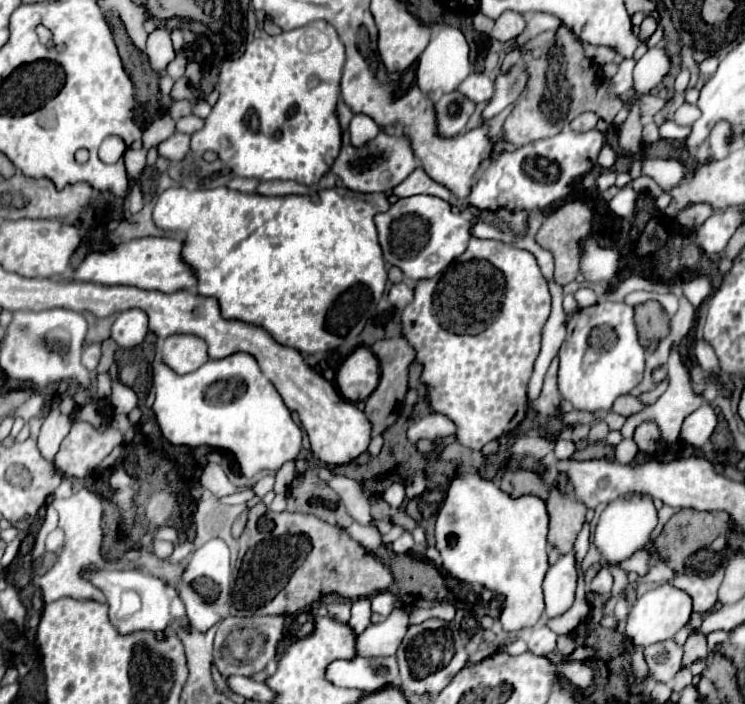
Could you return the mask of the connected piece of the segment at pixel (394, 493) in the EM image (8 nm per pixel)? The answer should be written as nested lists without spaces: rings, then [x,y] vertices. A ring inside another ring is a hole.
[[[393,483],[391,487],[385,489],[385,493],[381,497],[391,505],[391,509],[399,509],[403,499],[405,499],[405,485],[403,483]]]

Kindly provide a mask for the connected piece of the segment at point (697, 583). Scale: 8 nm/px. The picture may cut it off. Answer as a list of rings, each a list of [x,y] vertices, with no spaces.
[[[719,565],[713,575],[691,573],[691,575],[675,577],[673,585],[689,593],[693,599],[693,611],[703,615],[717,603],[717,589],[719,589],[721,579],[723,579],[723,565]]]

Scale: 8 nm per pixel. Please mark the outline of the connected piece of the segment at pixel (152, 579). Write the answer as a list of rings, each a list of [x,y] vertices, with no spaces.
[[[105,569],[97,573],[85,573],[85,577],[93,577],[93,583],[105,593],[109,605],[109,619],[121,635],[131,635],[137,631],[153,631],[155,637],[163,641],[167,627],[181,627],[183,631],[191,629],[185,605],[175,587],[147,571]]]

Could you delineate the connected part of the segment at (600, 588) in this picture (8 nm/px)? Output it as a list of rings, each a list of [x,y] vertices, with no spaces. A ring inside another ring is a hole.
[[[601,569],[597,573],[597,577],[591,581],[589,591],[597,593],[597,595],[607,595],[607,593],[611,593],[611,585],[613,585],[613,577],[611,577],[609,569]]]

